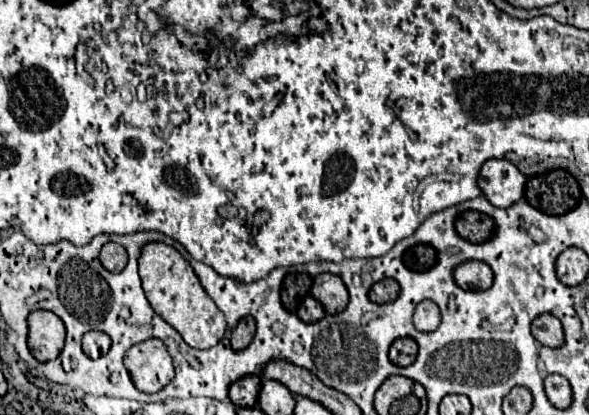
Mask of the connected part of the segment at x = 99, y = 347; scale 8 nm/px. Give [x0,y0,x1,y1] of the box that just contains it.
[82,331,110,359]

